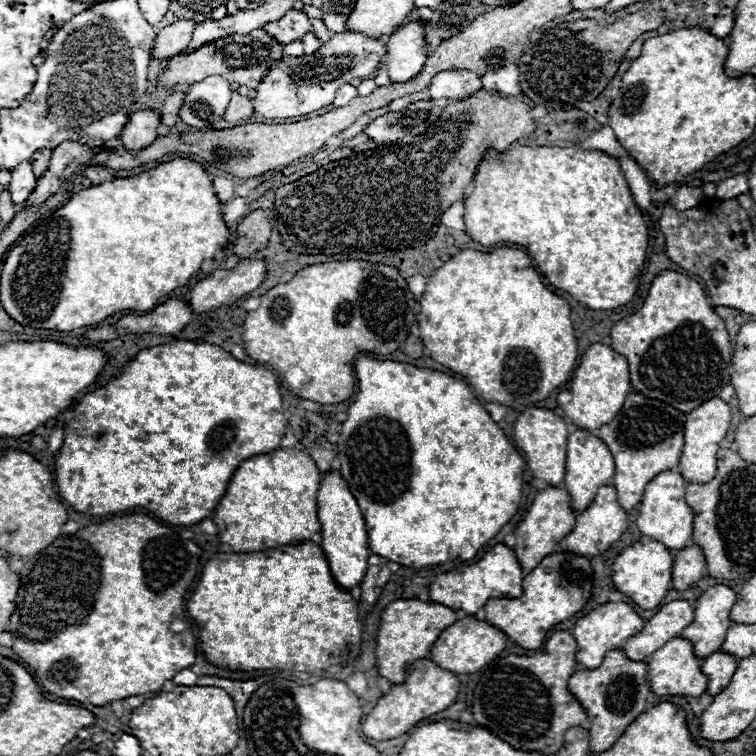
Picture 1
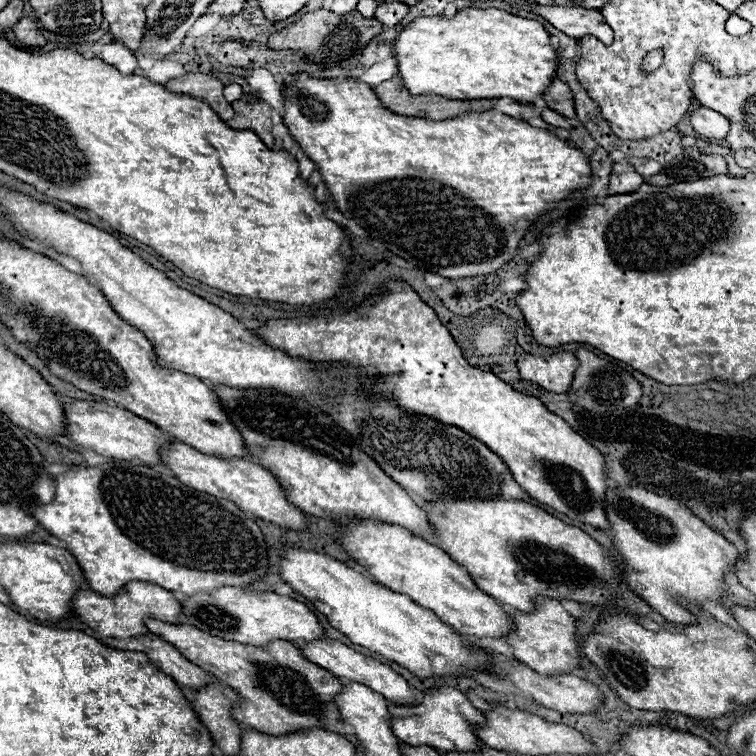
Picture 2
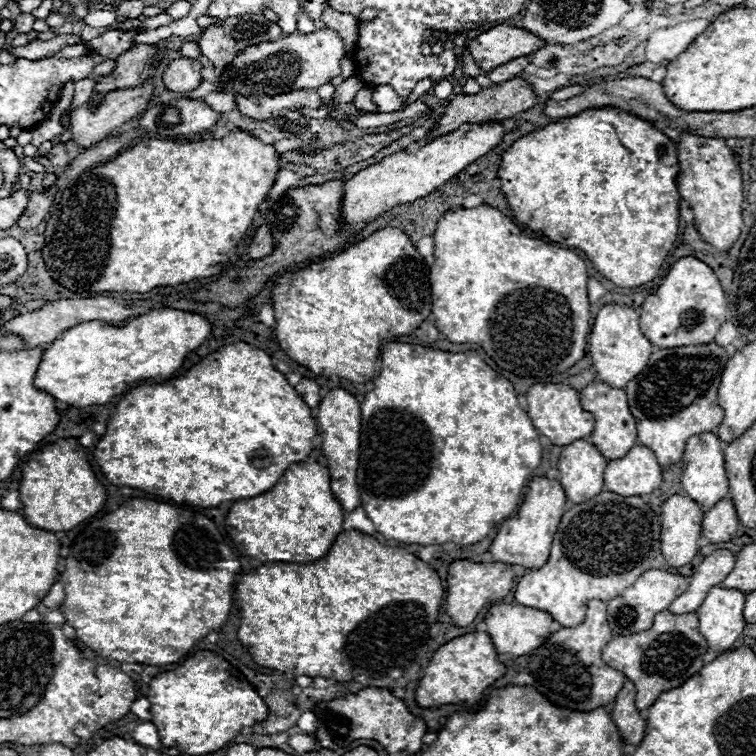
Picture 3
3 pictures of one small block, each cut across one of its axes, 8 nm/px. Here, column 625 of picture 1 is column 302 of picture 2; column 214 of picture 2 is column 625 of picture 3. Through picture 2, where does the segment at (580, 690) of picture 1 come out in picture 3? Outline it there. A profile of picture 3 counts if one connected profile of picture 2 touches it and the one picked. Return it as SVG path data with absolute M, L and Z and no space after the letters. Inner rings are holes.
M660 612L654 618L652 628L646 632L638 632L634 636L618 636L610 640L602 650L602 660L620 670L626 678L630 678L636 686L636 708L642 712L654 704L654 700L672 688L684 684L690 676L694 676L702 666L702 656L708 652L708 644L698 630L696 614L670 614Z

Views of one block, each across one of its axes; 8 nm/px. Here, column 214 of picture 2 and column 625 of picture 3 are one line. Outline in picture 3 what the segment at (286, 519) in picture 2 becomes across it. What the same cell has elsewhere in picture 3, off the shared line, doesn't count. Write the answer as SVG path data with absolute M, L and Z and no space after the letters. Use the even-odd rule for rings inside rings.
M636 444L624 458L610 460L604 470L604 490L618 496L644 496L662 482L662 468L646 446Z

